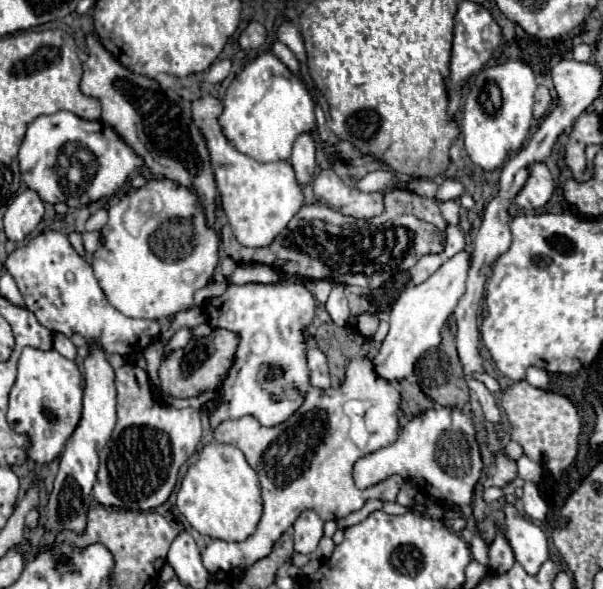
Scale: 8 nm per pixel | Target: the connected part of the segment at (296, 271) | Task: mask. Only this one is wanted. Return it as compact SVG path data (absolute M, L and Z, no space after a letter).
M412 214L396 216L380 226L336 226L322 220L302 220L292 218L288 228L276 236L276 240L266 248L246 248L242 246L228 224L220 230L222 250L236 264L266 264L280 270L284 276L302 276L306 280L332 280L346 286L360 286L376 290L396 272L412 268L422 256L438 254L444 250L442 232Z

